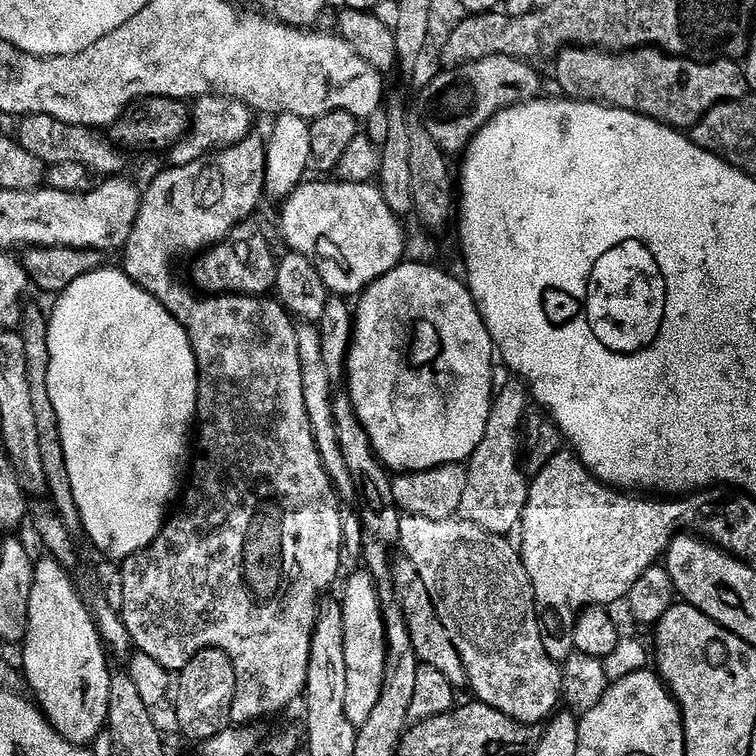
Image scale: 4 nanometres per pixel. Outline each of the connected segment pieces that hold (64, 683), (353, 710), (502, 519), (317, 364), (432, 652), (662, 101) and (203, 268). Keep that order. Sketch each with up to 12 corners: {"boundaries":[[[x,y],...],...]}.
{"boundaries":[[[54,559],[32,569],[22,675],[52,731],[92,746],[113,675]],[[367,571],[344,584],[346,718],[382,691],[384,617]],[[495,393],[457,517],[511,535],[528,501],[528,394]],[[299,325],[302,398],[322,466],[341,497],[350,472],[332,425],[320,329]],[[407,558],[392,582],[419,663],[456,690],[462,658]],[[570,46],[567,99],[677,130],[746,94],[737,61]],[[245,222],[191,261],[204,294],[263,297],[278,256]]]}

